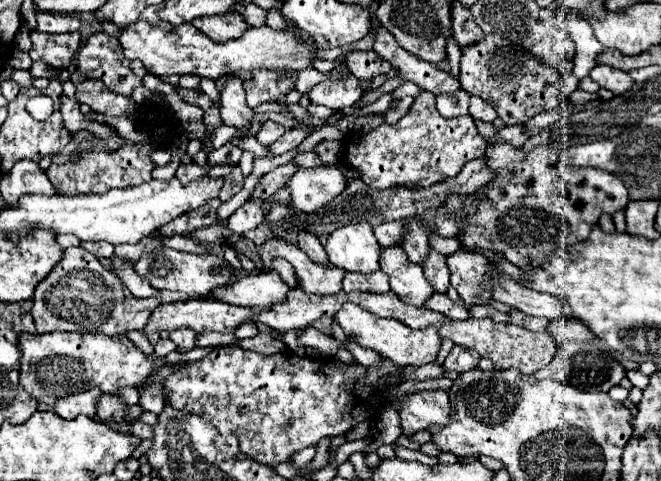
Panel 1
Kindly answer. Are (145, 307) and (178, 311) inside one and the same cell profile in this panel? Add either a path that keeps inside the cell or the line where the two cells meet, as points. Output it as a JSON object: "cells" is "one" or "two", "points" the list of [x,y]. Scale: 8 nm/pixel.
{"cells":"two","points":[[141,331],[148,323],[152,312],[157,307],[160,307],[160,304],[188,301],[197,299],[197,297]]}

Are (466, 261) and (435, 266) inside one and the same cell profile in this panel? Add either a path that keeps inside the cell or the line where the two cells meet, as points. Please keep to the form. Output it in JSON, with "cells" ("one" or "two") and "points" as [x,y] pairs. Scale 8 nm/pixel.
{"cells":"two","points":[[445,257],[446,264],[448,265],[450,271],[449,281],[451,287]]}

